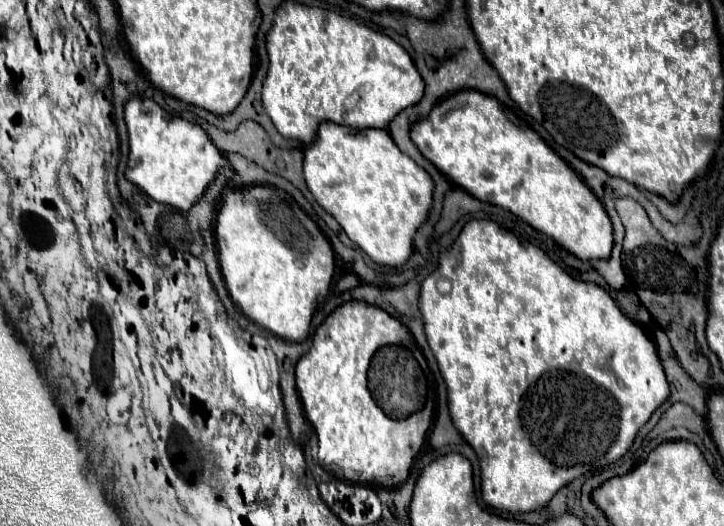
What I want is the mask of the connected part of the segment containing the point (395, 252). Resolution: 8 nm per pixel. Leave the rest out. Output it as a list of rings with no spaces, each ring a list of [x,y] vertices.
[[[321,122],[315,142],[309,144],[303,152],[303,178],[317,204],[339,222],[345,234],[375,264],[401,266],[407,262],[407,258],[413,252],[413,234],[431,208],[433,182],[423,168],[419,168],[407,154],[403,154],[395,146],[387,130],[353,130],[335,122]]]

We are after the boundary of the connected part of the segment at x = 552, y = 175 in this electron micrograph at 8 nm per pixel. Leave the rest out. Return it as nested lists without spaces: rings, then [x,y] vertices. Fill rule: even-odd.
[[[459,90],[435,104],[427,116],[417,118],[411,124],[409,136],[431,164],[443,170],[449,180],[453,180],[473,198],[509,210],[537,232],[553,238],[579,260],[605,260],[611,256],[613,226],[607,212],[603,210],[603,204],[595,198],[595,194],[591,194],[591,190],[587,190],[587,186],[583,186],[583,180],[539,138],[539,134],[523,126],[521,120],[511,114],[497,98],[479,90]]]

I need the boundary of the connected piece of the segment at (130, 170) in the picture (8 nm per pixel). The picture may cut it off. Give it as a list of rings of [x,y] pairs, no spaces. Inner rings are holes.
[[[131,98],[125,104],[125,124],[129,134],[129,162],[125,176],[161,204],[189,210],[199,200],[199,194],[205,192],[215,172],[221,166],[229,166],[201,126],[183,118],[169,118],[153,100]]]

